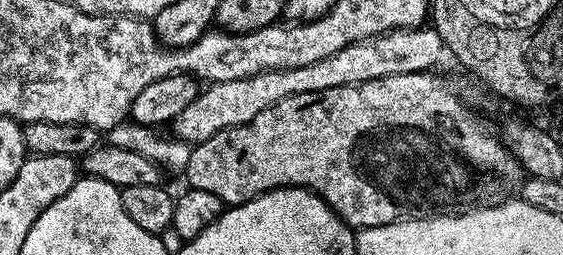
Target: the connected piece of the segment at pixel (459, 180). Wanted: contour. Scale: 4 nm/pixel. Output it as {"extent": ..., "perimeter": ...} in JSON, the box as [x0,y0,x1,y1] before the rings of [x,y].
{"extent":[184,71,524,231],"perimeter":[[[427,71],[424,73],[405,73],[404,75],[388,75],[384,79],[368,79],[364,83],[356,83],[355,85],[341,85],[340,87],[332,87],[328,91],[316,91],[315,93],[305,93],[304,95],[292,95],[291,97],[285,97],[280,99],[278,105],[268,107],[264,111],[260,111],[260,115],[256,115],[256,119],[252,119],[247,125],[233,125],[228,127],[224,131],[216,131],[216,135],[212,135],[208,139],[197,142],[190,149],[190,158],[186,164],[184,170],[184,178],[186,177],[185,184],[192,189],[199,189],[200,191],[212,191],[212,195],[216,195],[221,199],[223,206],[233,207],[236,205],[243,205],[248,203],[253,197],[259,197],[265,193],[271,193],[273,189],[309,189],[310,192],[315,193],[319,199],[327,205],[328,208],[333,211],[334,214],[345,221],[351,229],[357,231],[359,229],[371,229],[372,227],[380,227],[381,225],[387,225],[388,223],[396,223],[397,221],[404,221],[411,217],[444,217],[451,213],[467,213],[473,209],[483,209],[484,207],[492,207],[493,205],[499,205],[505,201],[511,200],[515,196],[516,190],[521,186],[524,180],[524,170],[522,164],[515,159],[510,150],[506,148],[505,144],[465,105],[464,102],[458,98],[458,93],[445,81],[442,77],[437,77],[437,72]]]}

